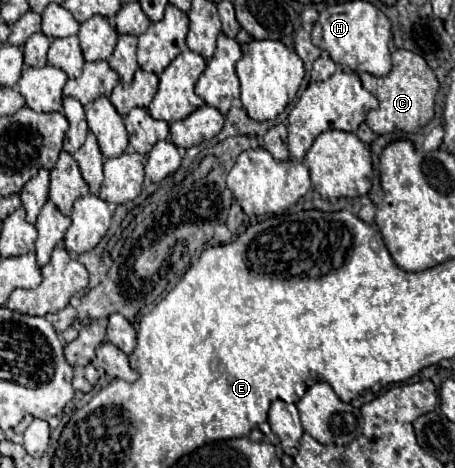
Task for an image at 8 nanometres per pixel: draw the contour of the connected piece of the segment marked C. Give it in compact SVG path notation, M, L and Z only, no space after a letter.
M396 50L392 54L392 72L384 78L376 78L372 74L360 74L360 80L364 88L374 94L380 102L378 110L368 112L366 124L374 130L374 134L390 134L390 132L404 132L404 134L416 134L420 132L434 116L434 105L439 82L430 70L430 66L424 62L420 54L414 54L410 50Z

